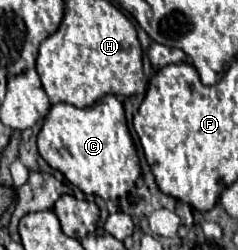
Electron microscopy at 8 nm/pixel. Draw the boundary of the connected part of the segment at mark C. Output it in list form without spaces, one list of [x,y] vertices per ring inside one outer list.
[[[104,95],[102,101],[84,109],[68,103],[52,105],[38,133],[38,151],[74,187],[88,195],[98,195],[104,201],[130,195],[140,177],[140,161],[126,125],[124,107],[114,95]]]

